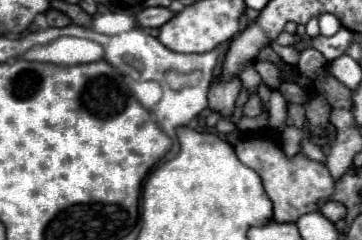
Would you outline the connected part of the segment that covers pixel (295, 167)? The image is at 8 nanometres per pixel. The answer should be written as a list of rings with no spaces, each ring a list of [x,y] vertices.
[[[256,133],[240,141],[234,149],[238,159],[262,177],[264,189],[274,203],[274,221],[294,223],[302,215],[318,211],[322,199],[330,199],[330,195],[334,193],[334,179],[324,163],[312,161],[304,153],[296,153],[292,159],[288,159],[278,143],[280,141],[274,133]]]

